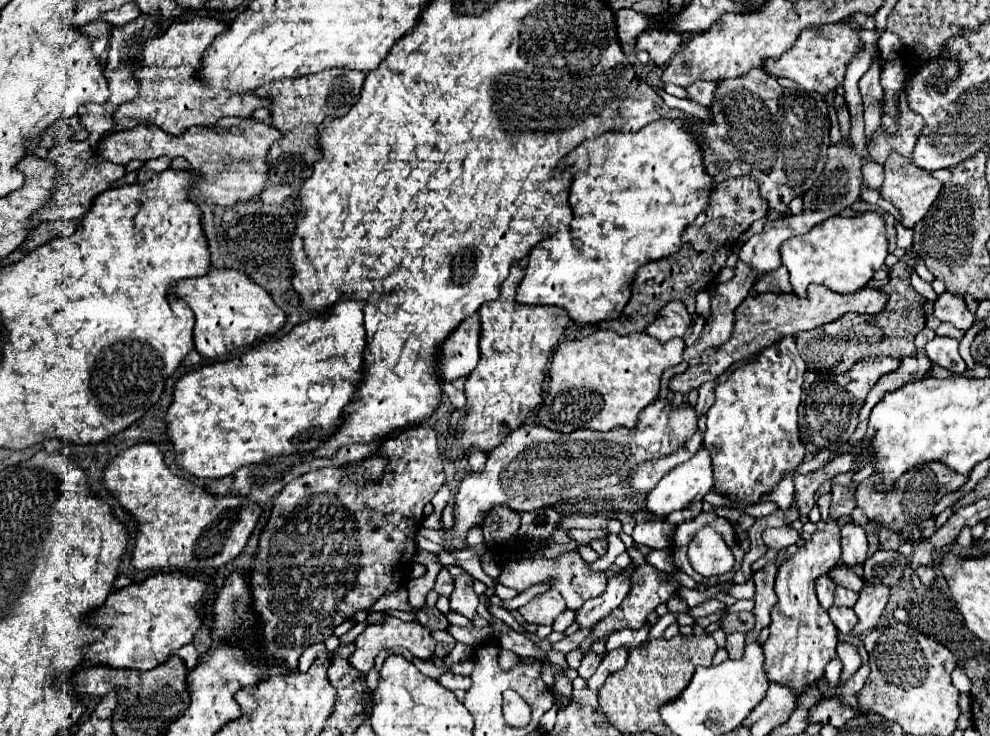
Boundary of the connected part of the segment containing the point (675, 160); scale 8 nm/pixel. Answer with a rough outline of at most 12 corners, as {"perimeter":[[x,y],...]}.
{"perimeter":[[676,120],[605,132],[572,166],[572,242],[530,254],[516,302],[620,318],[676,254],[712,178]]}

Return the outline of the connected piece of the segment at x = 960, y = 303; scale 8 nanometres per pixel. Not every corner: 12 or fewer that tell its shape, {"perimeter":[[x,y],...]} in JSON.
{"perimeter":[[950,292],[934,302],[934,316],[966,332],[974,314],[962,296]]}

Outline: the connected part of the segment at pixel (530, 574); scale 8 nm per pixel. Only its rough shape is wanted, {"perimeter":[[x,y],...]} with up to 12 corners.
{"perimeter":[[572,550],[554,560],[520,558],[502,564],[500,584],[518,592],[552,580],[570,610],[606,588]]}

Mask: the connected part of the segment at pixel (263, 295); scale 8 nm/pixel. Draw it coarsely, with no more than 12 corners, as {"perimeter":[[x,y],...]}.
{"perimeter":[[210,268],[172,294],[196,316],[194,346],[216,360],[286,322],[240,270]]}

